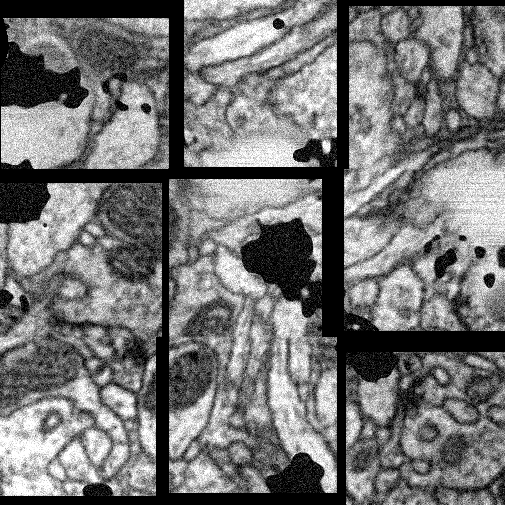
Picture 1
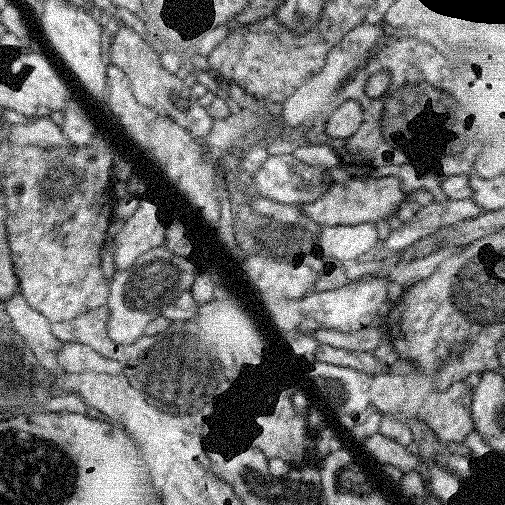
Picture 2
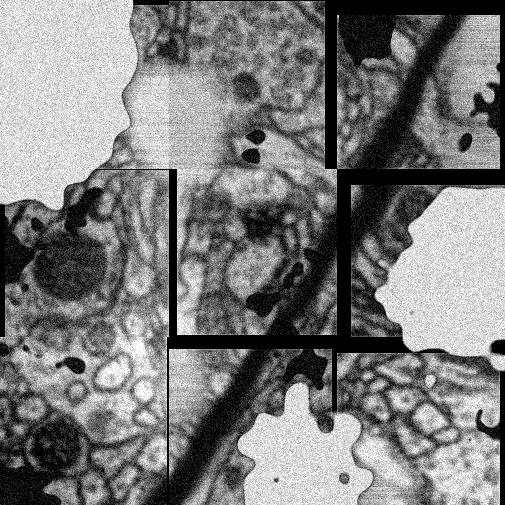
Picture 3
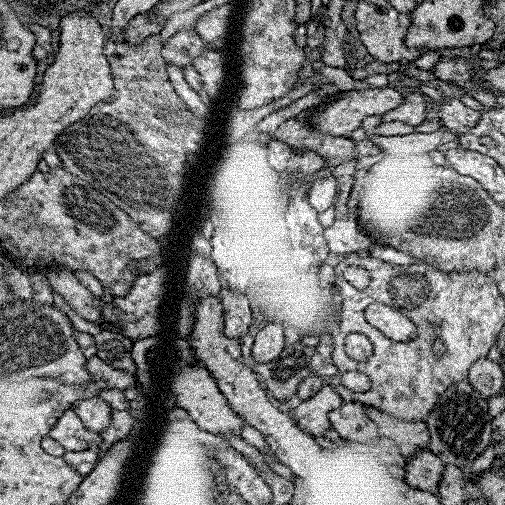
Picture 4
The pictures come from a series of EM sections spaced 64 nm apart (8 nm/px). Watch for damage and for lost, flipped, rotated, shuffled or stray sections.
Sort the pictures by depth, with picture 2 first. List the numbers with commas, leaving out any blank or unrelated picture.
2, 1, 4, 3

